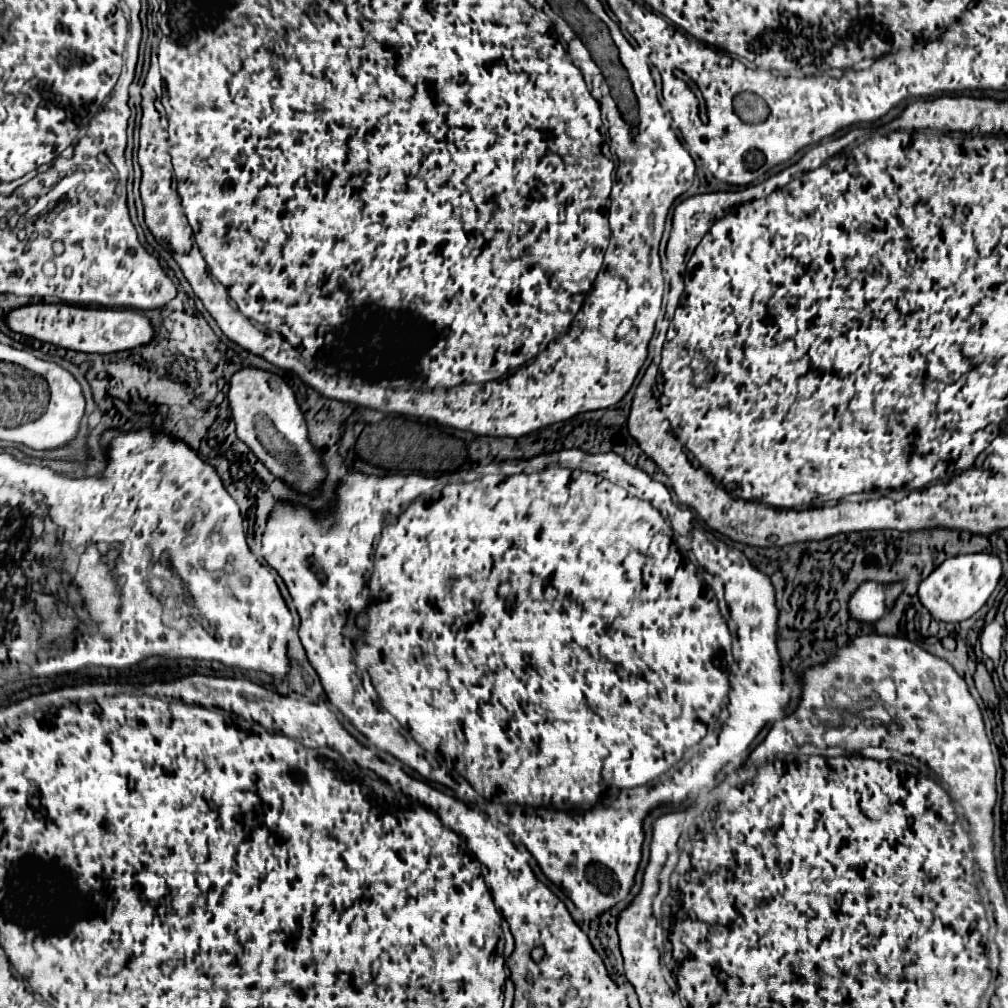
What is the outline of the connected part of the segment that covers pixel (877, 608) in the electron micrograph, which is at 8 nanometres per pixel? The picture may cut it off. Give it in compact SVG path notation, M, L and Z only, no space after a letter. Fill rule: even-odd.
M863 582L849 600L849 614L859 622L873 624L885 614L885 590L875 582Z

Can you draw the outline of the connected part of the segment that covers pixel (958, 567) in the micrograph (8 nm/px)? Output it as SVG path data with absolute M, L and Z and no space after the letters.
M967 554L945 560L939 568L931 572L919 586L921 604L943 622L963 622L971 618L991 596L1001 578L1001 562L997 556L987 554Z

